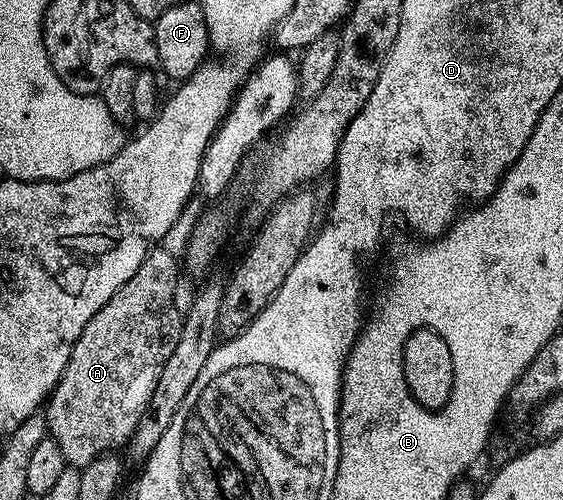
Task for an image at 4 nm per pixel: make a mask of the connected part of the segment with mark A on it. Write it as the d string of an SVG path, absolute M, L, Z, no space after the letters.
M162 245L155 246L140 269L136 269L136 273L112 293L96 317L84 325L68 357L68 365L64 365L64 373L44 407L49 438L60 445L60 453L64 453L69 466L87 467L94 459L117 452L130 442L136 421L140 421L140 413L144 405L148 405L148 397L152 397L152 389L156 389L156 381L160 381L160 373L168 357L172 357L176 341L180 341L183 312L180 307L178 311L178 303L174 300L178 295L178 264L180 267L179 260Z

